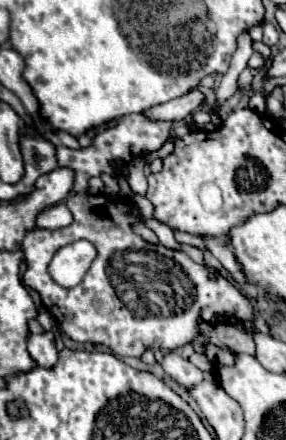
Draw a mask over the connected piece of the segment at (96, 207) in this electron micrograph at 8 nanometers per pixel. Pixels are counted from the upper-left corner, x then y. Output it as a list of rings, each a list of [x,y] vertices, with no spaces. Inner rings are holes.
[[[88,192],[76,194],[66,200],[66,206],[74,214],[74,222],[60,230],[42,230],[34,228],[26,234],[22,240],[24,256],[26,256],[26,274],[24,284],[34,288],[40,296],[44,306],[50,314],[60,322],[60,328],[64,334],[68,334],[74,342],[82,344],[102,344],[110,348],[118,356],[136,356],[140,358],[144,350],[176,350],[184,346],[186,342],[192,342],[200,330],[208,330],[212,324],[216,324],[216,316],[226,316],[232,324],[244,322],[246,328],[252,328],[252,302],[228,280],[208,280],[208,266],[200,266],[194,260],[190,260],[184,252],[176,252],[170,248],[164,248],[162,244],[148,244],[138,234],[132,232],[132,224],[138,220],[132,216],[132,208],[124,202],[110,202],[104,196],[92,196]],[[76,240],[90,240],[98,256],[92,262],[90,270],[84,276],[84,282],[80,282],[74,288],[62,288],[52,282],[48,274],[48,265],[56,254],[58,248],[76,242]]]

